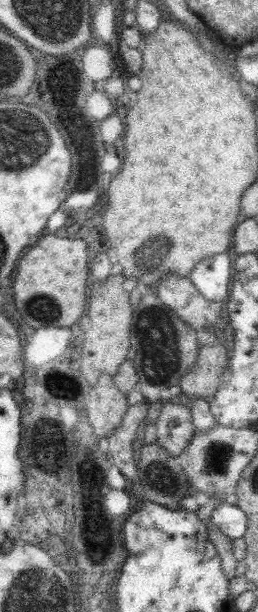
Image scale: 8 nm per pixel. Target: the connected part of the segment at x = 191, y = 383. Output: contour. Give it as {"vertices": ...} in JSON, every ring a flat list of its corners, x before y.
{"vertices":[[224,342,215,345,199,345,197,361,193,369,181,377,178,386,189,399,205,399,209,402,219,389,221,375,227,365,227,349]]}

